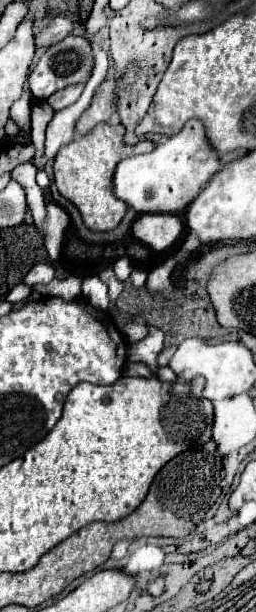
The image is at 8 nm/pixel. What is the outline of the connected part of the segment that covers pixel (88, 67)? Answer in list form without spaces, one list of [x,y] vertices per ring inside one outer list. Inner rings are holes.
[[[70,35],[64,41],[48,47],[44,51],[44,55],[38,59],[38,63],[28,79],[28,85],[30,85],[30,91],[36,99],[46,99],[60,89],[66,89],[66,87],[78,85],[78,83],[86,83],[92,73],[92,67],[94,67],[94,57],[92,57],[90,41],[84,37]]]

